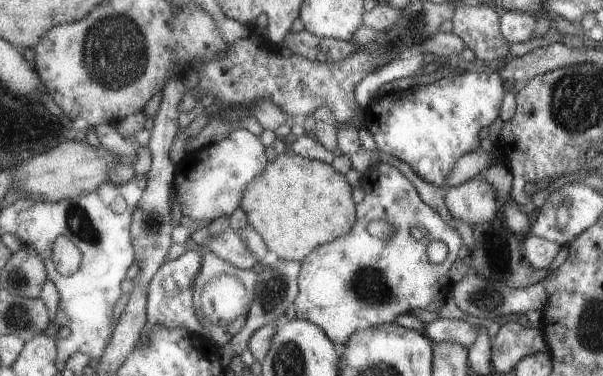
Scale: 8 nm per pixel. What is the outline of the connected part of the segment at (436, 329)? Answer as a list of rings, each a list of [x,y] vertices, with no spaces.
[[[437,318],[424,323],[424,335],[431,341],[450,342],[468,349],[477,338],[478,327],[469,325],[467,321]]]

